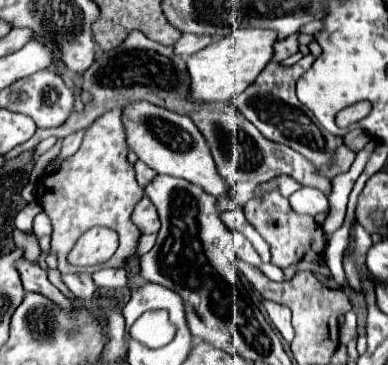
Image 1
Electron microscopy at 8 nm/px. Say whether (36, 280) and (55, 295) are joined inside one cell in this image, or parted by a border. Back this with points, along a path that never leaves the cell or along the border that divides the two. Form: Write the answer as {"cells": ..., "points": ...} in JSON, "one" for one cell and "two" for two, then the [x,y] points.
{"cells":"one","points":[[44,286]]}

